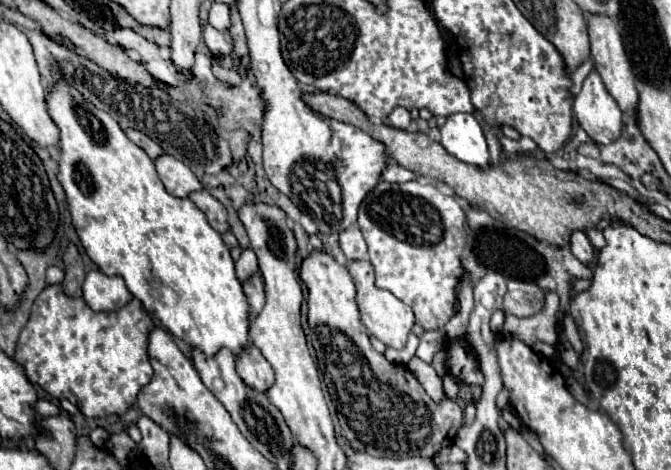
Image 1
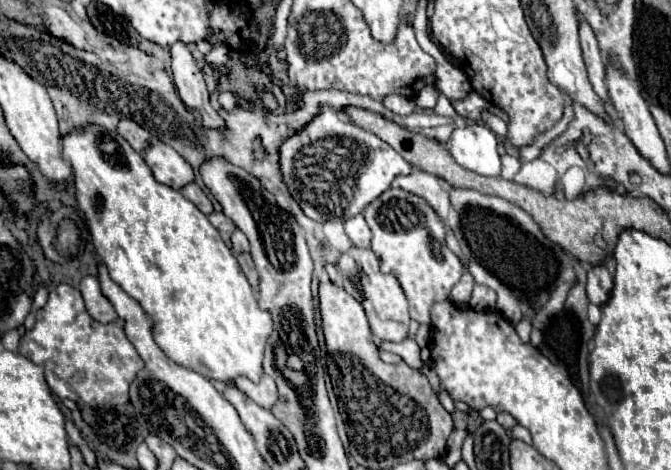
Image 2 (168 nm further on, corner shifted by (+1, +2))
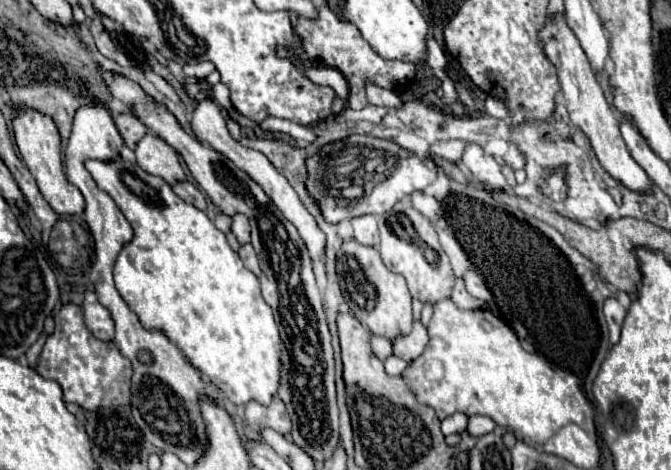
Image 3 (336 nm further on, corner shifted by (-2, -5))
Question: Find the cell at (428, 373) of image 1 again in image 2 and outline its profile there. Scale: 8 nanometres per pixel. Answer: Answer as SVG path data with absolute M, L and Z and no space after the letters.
M405 338L403 342L397 342L397 344L395 342L381 342L379 344L379 350L387 350L387 352L393 352L393 354L401 356L415 370L421 370L423 368L423 360L421 360L421 354L419 354L419 346L411 338Z

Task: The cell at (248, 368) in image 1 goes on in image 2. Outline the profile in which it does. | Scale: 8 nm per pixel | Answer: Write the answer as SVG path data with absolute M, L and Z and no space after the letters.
M261 376L261 380L257 384L247 378L239 378L239 380L235 380L235 384L241 392L245 392L251 400L255 400L263 408L271 408L277 400L277 386L275 386L275 380L271 380L271 378Z

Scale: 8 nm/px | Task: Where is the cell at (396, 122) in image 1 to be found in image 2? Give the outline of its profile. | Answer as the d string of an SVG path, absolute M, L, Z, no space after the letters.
M391 94L383 100L385 108L389 108L391 112L395 112L397 116L409 116L411 112L417 110L415 102L411 98L403 98L403 96L397 96L397 94Z

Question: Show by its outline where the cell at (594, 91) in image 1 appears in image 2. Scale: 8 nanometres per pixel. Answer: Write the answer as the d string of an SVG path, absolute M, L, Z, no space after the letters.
M581 18L581 24L579 24L579 38L581 38L581 48L583 48L583 58L585 58L585 64L587 64L589 82L595 88L597 96L607 104L611 100L609 100L607 88L605 88L605 62L603 62L599 44L593 36L593 30L583 18Z

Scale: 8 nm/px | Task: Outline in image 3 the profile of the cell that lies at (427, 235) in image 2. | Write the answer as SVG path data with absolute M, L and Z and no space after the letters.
M396 203L390 213L384 213L378 219L380 227L380 255L384 265L404 275L408 281L410 295L420 299L422 303L438 303L442 299L448 299L454 287L454 273L448 261L448 255L442 251L438 243L438 235L432 227L432 223L414 207L408 207L404 203Z

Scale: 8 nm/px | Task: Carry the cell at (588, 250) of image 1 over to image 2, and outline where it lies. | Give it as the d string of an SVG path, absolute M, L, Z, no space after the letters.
M595 264L587 272L587 296L593 304L601 306L607 300L607 294L613 286L613 278L603 264Z

